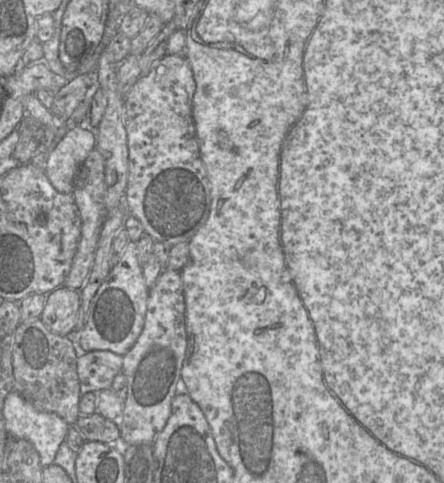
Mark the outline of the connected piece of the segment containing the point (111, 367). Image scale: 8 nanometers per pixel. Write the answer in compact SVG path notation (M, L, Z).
M109 350L81 352L77 357L80 394L111 388L114 377L122 371L123 356Z

